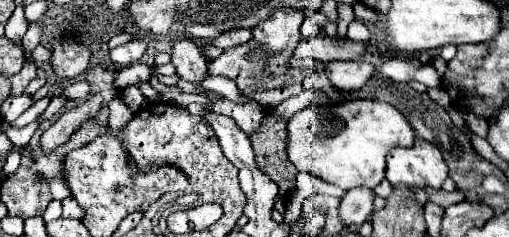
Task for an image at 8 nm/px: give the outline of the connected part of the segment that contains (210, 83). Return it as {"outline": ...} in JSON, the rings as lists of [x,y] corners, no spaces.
{"outline":[[[207,75],[202,81],[202,86],[207,90],[220,93],[231,101],[237,103],[252,103],[252,99],[243,98],[234,81],[226,77]]]}

